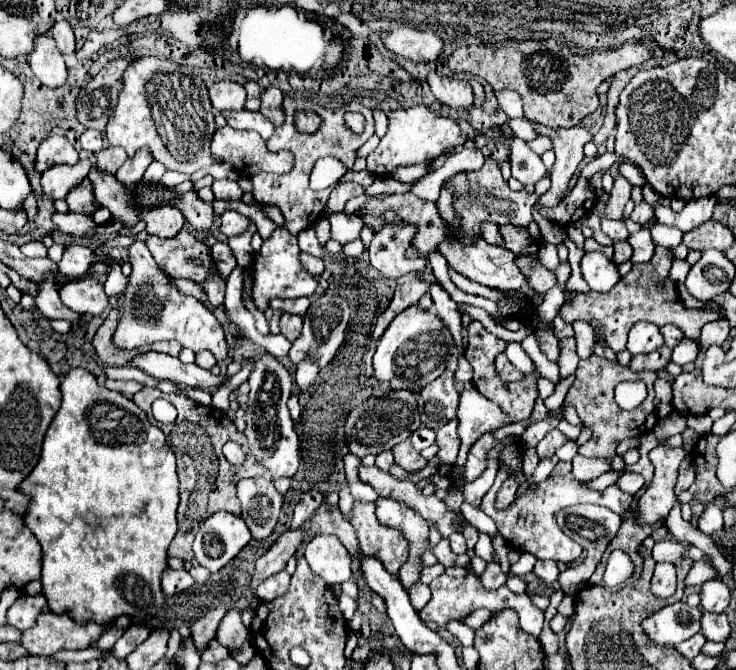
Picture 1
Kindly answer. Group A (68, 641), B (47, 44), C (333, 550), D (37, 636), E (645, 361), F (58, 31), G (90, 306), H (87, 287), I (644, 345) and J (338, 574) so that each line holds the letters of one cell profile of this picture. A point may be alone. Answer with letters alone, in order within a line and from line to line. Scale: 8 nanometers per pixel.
A D
B
C J
E
F
G H
I

